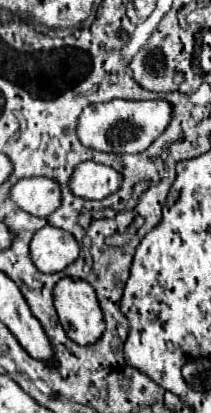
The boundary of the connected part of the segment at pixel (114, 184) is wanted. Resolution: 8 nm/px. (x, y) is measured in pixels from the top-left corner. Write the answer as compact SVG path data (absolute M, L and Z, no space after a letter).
M83 162L75 168L69 180L69 188L75 196L85 200L103 200L117 192L121 186L121 174L105 164Z

